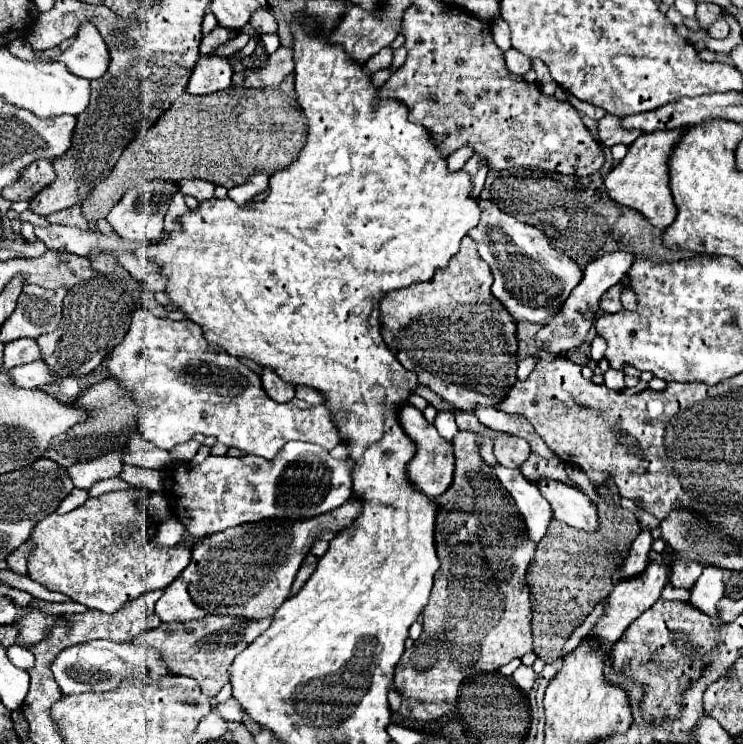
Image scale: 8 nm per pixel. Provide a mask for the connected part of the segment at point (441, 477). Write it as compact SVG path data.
M400 404L400 408L398 408L398 422L400 422L400 426L402 426L402 430L406 432L406 436L414 442L414 446L416 446L416 454L414 454L414 458L408 462L408 466L406 466L406 478L408 478L408 482L418 490L418 492L422 492L422 494L426 494L426 496L432 496L432 498L436 498L436 496L440 496L442 492L446 492L446 488L450 486L450 482L452 482L452 472L454 472L454 454L452 454L452 442L448 442L448 440L444 440L440 434L438 434L438 430L434 428L434 424L430 424L426 418L424 418L424 414L418 410L418 408L414 408L412 404Z

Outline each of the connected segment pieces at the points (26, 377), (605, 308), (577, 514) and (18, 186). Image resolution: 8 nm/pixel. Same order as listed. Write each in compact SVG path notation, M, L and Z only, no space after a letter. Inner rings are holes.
M44 360L24 364L22 368L12 368L8 370L8 374L14 378L14 384L24 386L24 388L40 388L58 378L58 374L52 372Z
M616 284L600 298L600 310L602 312L620 312L622 310L620 290L622 290L622 284Z
M538 480L540 494L550 502L554 518L582 530L592 530L598 526L596 506L574 486L568 486L558 480Z
M34 160L22 176L12 182L6 192L2 192L2 198L6 200L32 200L42 188L46 188L54 180L54 170L50 160Z

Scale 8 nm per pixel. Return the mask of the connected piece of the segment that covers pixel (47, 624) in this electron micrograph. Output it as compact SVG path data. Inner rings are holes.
M32 598L32 602L26 606L26 614L16 618L12 624L18 626L18 634L16 634L16 644L20 646L34 646L42 640L46 640L54 628L54 624L62 618L60 616L54 616L54 614L48 614L44 612L40 606L42 604L48 604L40 598Z

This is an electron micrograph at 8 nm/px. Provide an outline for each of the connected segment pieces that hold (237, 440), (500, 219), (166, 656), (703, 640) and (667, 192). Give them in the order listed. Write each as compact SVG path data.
M138 308L132 314L132 324L122 344L118 344L118 348L110 352L108 372L110 376L118 378L120 384L142 404L142 412L138 414L140 434L162 450L172 450L174 446L192 440L192 436L198 432L204 436L216 436L226 446L234 446L246 454L256 454L264 458L274 458L288 440L314 442L324 446L326 450L332 450L340 442L334 416L326 404L300 410L292 402L278 404L270 400L264 394L260 380L256 380L260 376L248 370L226 350L218 348L216 344L208 344L202 328L198 328L198 324L194 324L192 320L158 318L150 310Z
M480 200L480 210L480 222L468 234L478 242L478 252L492 270L492 296L514 322L550 322L562 302L582 282L582 268L570 256L558 252L544 232L502 212L492 200Z
M206 616L182 624L166 622L154 630L140 634L136 638L136 644L150 646L162 652L162 662L170 668L170 672L198 680L202 692L208 698L214 698L230 680L230 666L234 658L270 626L270 620L272 616L260 620L258 624L250 624L248 620L234 620L234 616Z
M658 600L648 608L612 646L612 662L616 668L626 670L626 674L640 682L646 690L642 700L644 718L654 724L662 716L678 718L682 692L688 688L692 678L698 678L710 662L710 650L714 648L716 626L712 618L696 610L688 602Z
M684 126L676 130L662 130L662 132L638 136L632 142L626 158L618 162L604 178L604 186L612 200L642 212L650 220L650 224L656 226L658 230L666 230L674 222L674 216L676 216L676 204L672 200L672 190L670 190L668 162L670 162L674 146L678 144L678 140L682 140L686 130L688 128Z

